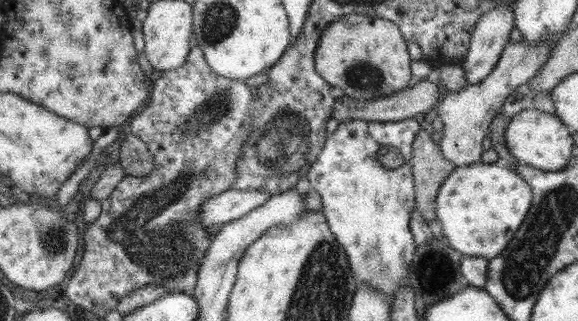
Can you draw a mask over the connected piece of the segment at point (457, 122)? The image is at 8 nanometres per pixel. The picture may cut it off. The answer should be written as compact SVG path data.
M555 34L553 39L531 47L527 42L508 42L502 57L486 78L475 85L468 85L461 91L449 91L441 103L437 103L438 117L441 117L444 128L443 137L439 141L441 155L455 166L466 166L481 161L483 155L483 139L489 131L491 121L503 107L505 98L518 85L529 83L536 73L549 60L549 54L561 34Z

